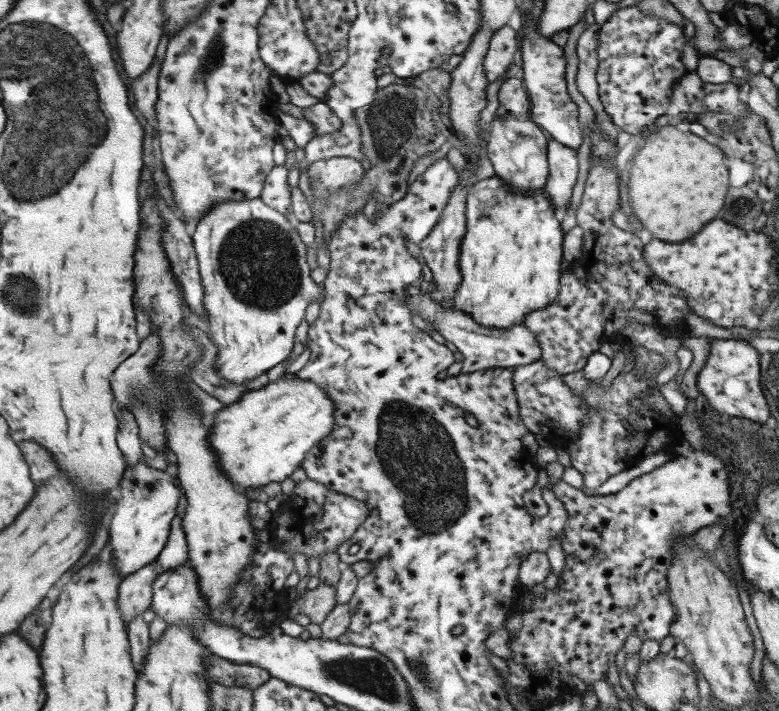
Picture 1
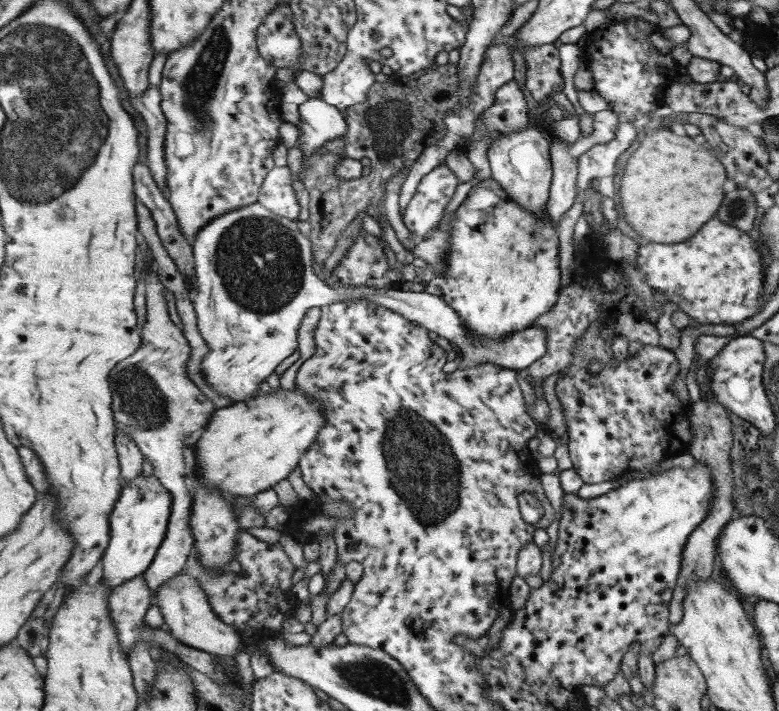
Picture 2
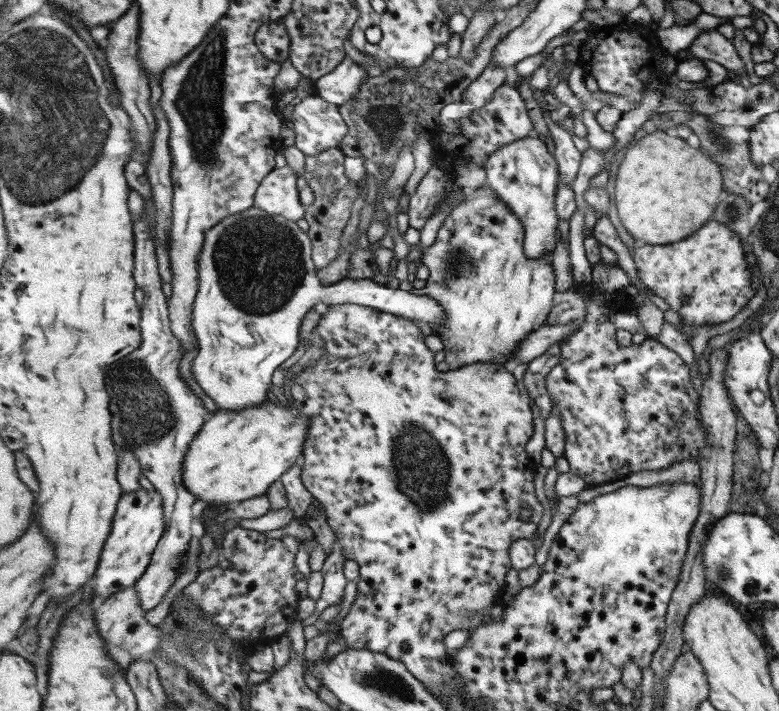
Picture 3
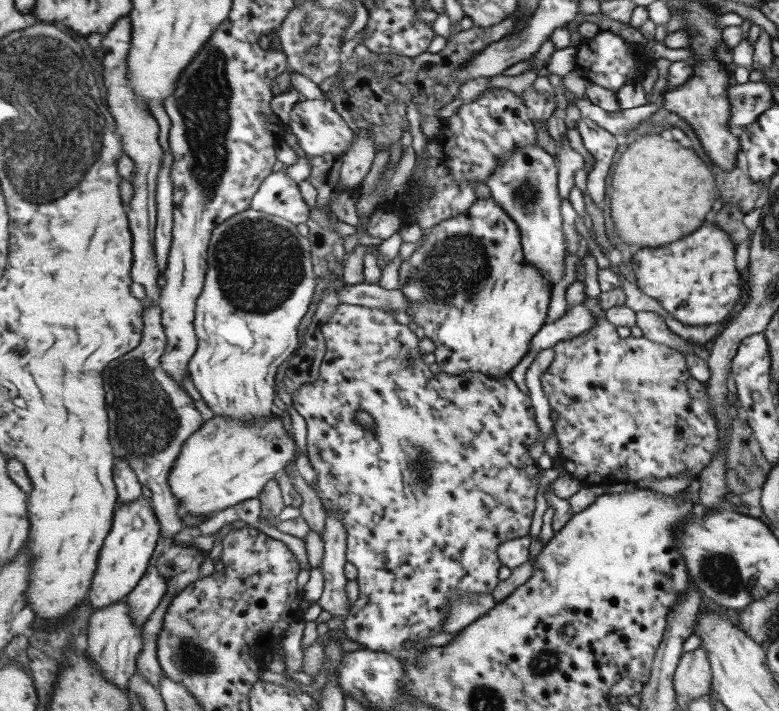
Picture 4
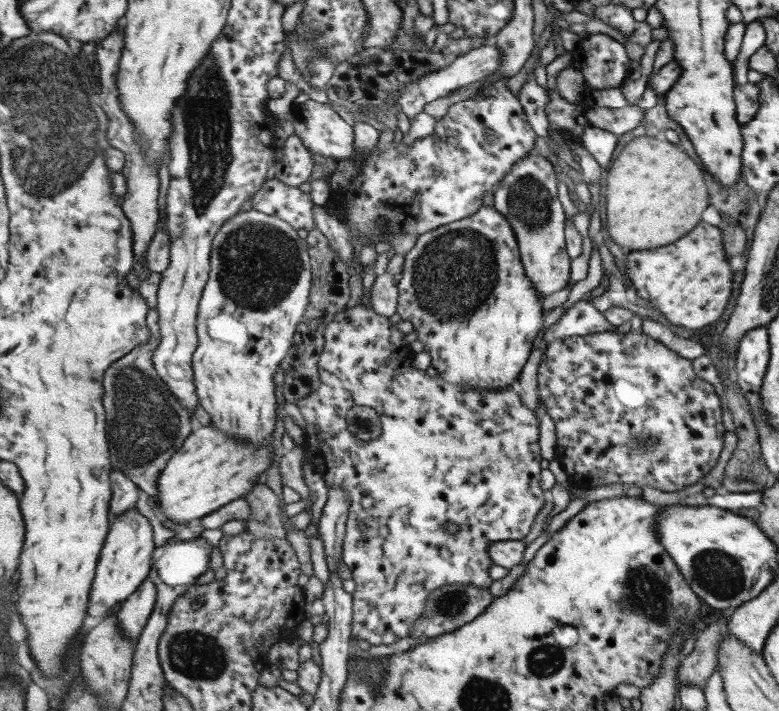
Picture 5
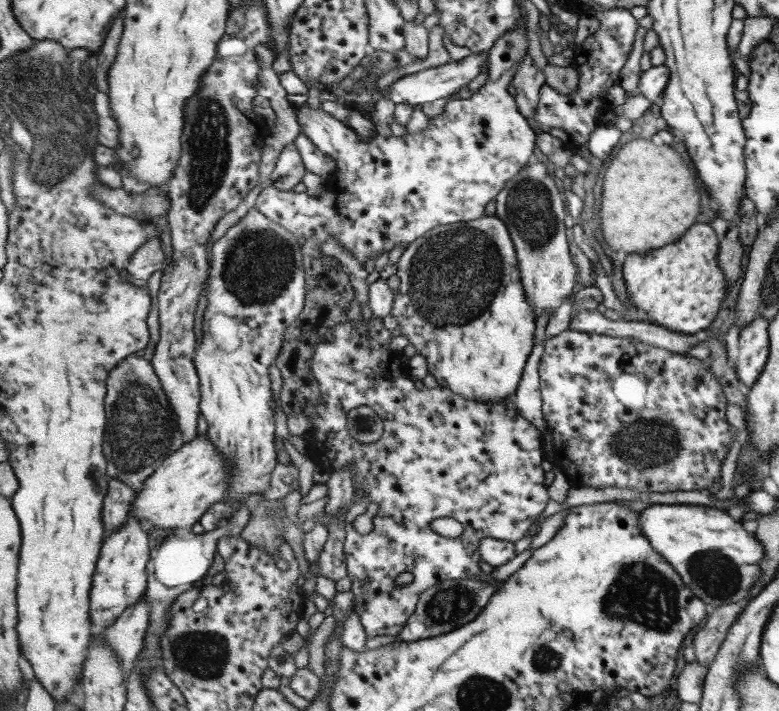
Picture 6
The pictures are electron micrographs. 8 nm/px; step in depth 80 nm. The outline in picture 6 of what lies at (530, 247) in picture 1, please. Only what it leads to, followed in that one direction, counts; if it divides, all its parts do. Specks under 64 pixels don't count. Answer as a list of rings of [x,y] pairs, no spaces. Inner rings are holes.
[[[496,214],[485,215],[477,220],[433,228],[427,235],[420,236],[406,247],[397,263],[397,275],[400,277],[400,285],[392,308],[392,316],[398,322],[401,334],[406,336],[416,349],[415,353],[426,358],[428,373],[436,378],[438,384],[451,389],[453,393],[461,394],[461,397],[465,399],[483,403],[497,403],[497,401],[513,398],[520,387],[529,357],[536,347],[533,338],[535,338],[535,330],[537,330],[537,316],[533,312],[532,305],[528,303],[528,295],[525,292],[520,273],[516,243],[504,220],[501,220]]]

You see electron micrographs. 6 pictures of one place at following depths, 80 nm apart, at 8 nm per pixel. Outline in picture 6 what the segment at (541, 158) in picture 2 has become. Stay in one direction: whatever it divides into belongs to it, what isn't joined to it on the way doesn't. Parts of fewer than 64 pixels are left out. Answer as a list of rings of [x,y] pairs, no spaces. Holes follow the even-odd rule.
[[[532,162],[524,167],[516,178],[507,183],[507,187],[496,198],[496,215],[508,225],[512,239],[516,243],[516,251],[520,263],[520,273],[528,295],[528,303],[532,305],[535,315],[550,314],[555,316],[557,310],[565,304],[565,299],[572,294],[575,286],[575,266],[571,262],[567,240],[565,240],[566,208],[563,196],[551,178],[547,166],[543,162]]]

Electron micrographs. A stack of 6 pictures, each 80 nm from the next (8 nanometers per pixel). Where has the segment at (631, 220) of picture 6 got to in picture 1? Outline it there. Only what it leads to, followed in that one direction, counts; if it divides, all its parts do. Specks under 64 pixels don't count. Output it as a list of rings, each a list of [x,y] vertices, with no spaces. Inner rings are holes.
[[[672,125],[658,127],[645,140],[645,144],[633,154],[627,178],[627,200],[633,216],[639,220],[641,228],[651,232],[651,236],[665,242],[681,242],[693,236],[703,224],[707,224],[723,206],[723,196],[727,194],[727,168],[723,164],[723,154],[719,148],[707,144],[699,136],[675,129]]]

